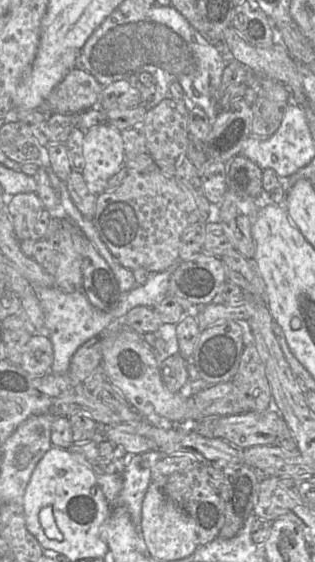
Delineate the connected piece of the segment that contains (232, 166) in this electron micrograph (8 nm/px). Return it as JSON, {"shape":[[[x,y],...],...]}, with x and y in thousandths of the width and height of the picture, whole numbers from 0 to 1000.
{"shape":[[[756,276],[717,290],[721,340],[768,351],[819,351],[832,342],[832,308],[813,290]]]}

